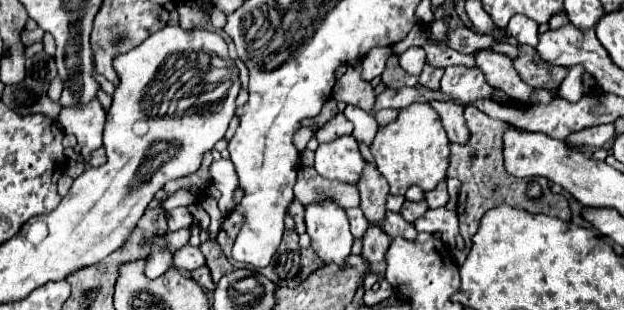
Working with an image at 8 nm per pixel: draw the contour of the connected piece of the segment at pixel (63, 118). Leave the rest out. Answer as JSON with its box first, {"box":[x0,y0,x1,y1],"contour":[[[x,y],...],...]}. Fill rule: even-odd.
{"box":[58,101,104,165],"contour":[[[92,101],[84,107],[64,107],[60,113],[58,125],[65,134],[76,135],[80,145],[80,155],[88,165],[92,151],[102,147],[102,129],[104,129],[104,109],[98,101]]]}

